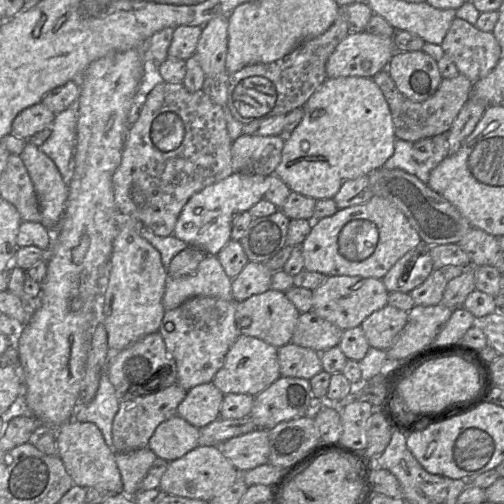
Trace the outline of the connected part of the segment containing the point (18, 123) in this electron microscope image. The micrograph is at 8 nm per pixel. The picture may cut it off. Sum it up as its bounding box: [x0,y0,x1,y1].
[12,102,56,139]

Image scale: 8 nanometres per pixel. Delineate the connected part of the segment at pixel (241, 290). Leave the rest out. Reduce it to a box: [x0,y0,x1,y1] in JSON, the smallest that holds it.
[232,261,273,303]

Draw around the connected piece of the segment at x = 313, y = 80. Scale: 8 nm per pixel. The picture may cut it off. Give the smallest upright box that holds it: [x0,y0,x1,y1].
[227,6,349,124]

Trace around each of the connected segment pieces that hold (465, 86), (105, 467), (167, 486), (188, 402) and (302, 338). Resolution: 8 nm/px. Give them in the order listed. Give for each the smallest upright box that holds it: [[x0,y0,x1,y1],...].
[[372,69,473,143],[56,418,123,494],[159,445,241,501],[176,382,224,429],[291,311,343,353]]

